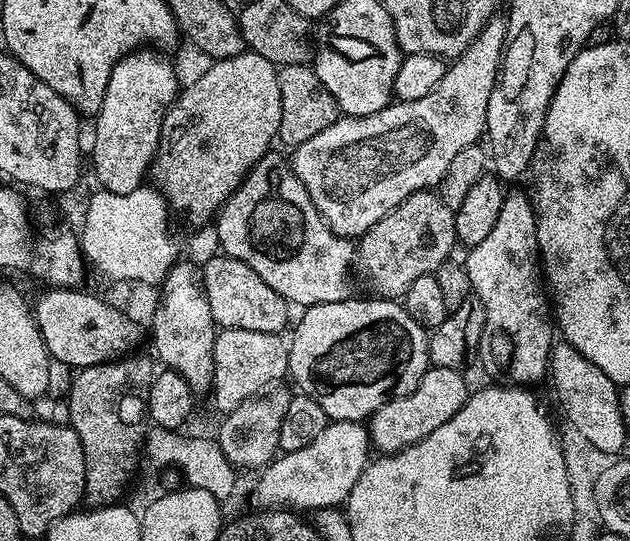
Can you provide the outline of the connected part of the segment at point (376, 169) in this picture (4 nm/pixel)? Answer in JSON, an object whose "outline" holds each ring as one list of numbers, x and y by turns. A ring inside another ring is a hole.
{"outline":[[494,17,487,21,487,25,483,25,483,29,476,37,473,43,462,53,452,60,451,65,446,66,443,81,439,81,439,85,435,85,435,89,431,89,431,93,427,93,427,97,419,97,419,101,400,101,390,102,388,107,379,109,379,113,371,113,370,115,358,115,356,117,339,117,331,125,327,125,327,129,323,129,323,133,311,137,311,141,303,141,303,145,299,145,292,152,291,166,295,174,298,175,299,181,306,186,307,193,311,197,311,201,315,205,315,209,319,209,319,213,327,221,336,235,342,237,360,237,365,234,367,229,371,229,371,225,375,225,375,221,379,221,387,213,391,213,391,209,395,209,404,199,411,197,411,193,416,191,427,191,436,188,442,177,447,173,452,159,458,155,459,149,467,149,467,145,477,143,480,135,485,131,485,122,489,119,489,102,493,99,493,86,498,86,499,72,503,67,503,56,507,46,509,37,509,24,504,18]]}

